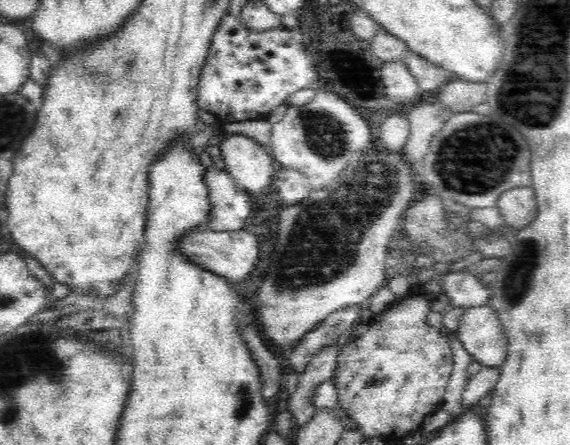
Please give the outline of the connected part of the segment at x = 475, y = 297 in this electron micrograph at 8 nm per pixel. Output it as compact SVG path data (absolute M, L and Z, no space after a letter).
M468 271L447 273L441 283L453 307L463 307L466 310L486 305L492 296L492 288L485 286L478 276Z

